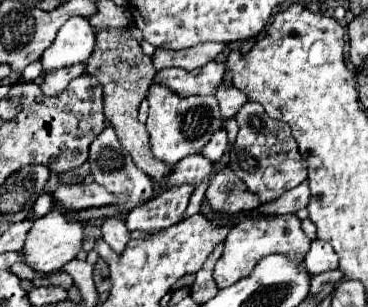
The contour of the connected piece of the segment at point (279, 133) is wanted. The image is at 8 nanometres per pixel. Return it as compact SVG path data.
M248 101L236 113L236 121L240 125L238 137L234 141L234 149L230 153L228 167L242 179L252 193L256 193L262 203L272 201L286 193L288 189L298 187L308 177L308 165L298 153L298 145L286 123L276 121L264 113L264 107L256 101Z

